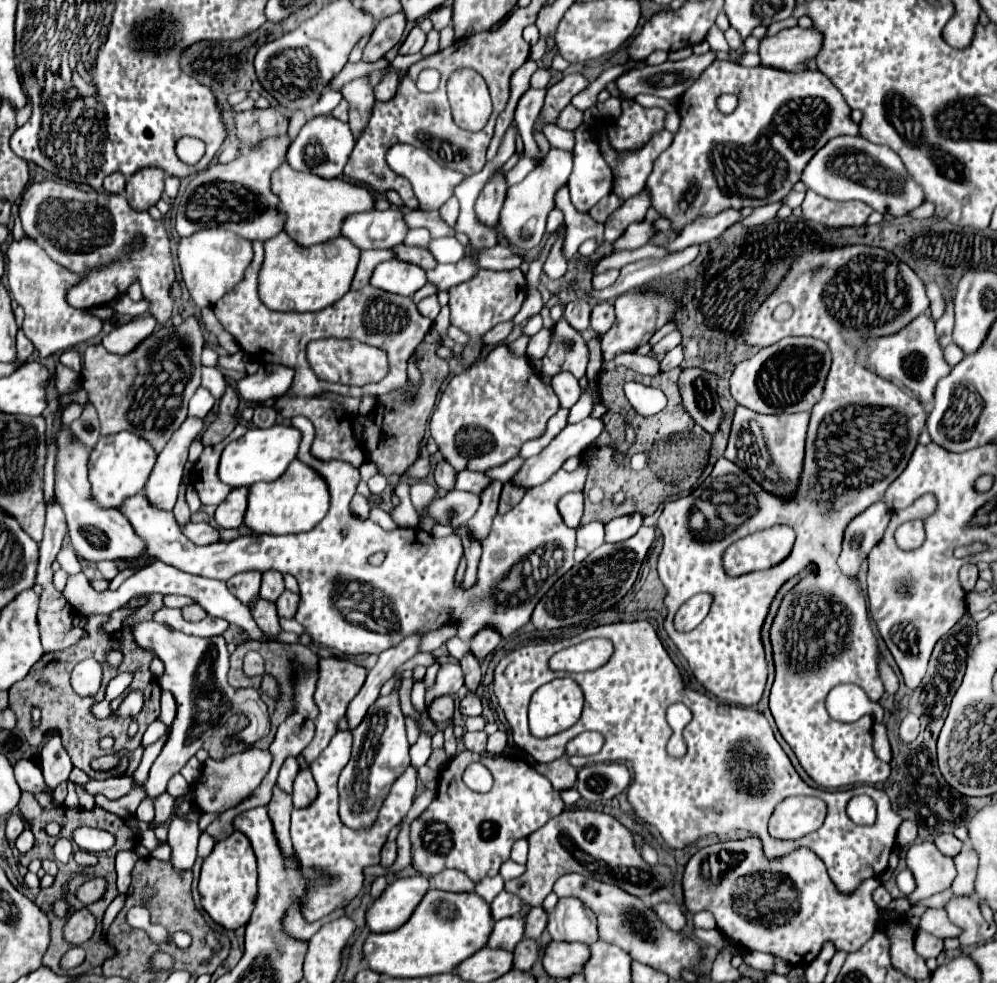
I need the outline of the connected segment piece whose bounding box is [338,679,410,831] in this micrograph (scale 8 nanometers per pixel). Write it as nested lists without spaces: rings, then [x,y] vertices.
[[[398,679],[390,695],[380,695],[376,703],[368,709],[364,721],[352,731],[352,757],[340,773],[338,793],[340,793],[340,819],[346,827],[362,831],[370,829],[378,819],[378,809],[384,797],[390,793],[394,781],[410,767],[410,743],[406,739],[404,715],[398,701]]]

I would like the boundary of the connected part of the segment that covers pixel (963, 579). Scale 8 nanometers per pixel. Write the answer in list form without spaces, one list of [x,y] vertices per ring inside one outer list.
[[[964,565],[964,567],[960,569],[960,585],[962,585],[964,591],[972,591],[976,579],[978,579],[978,569],[976,569],[976,565]]]

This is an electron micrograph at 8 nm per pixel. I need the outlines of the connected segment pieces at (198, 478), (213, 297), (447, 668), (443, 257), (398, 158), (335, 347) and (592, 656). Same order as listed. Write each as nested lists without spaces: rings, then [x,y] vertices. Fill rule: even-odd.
[[[236,425],[236,429],[230,433],[230,437],[226,437],[226,441],[212,445],[212,447],[204,447],[204,453],[200,455],[198,463],[192,469],[192,485],[198,491],[198,497],[202,501],[202,505],[220,505],[226,495],[232,489],[226,489],[226,485],[222,485],[222,481],[218,481],[218,465],[220,465],[220,455],[222,449],[242,437],[246,433],[244,425]]]
[[[202,229],[192,237],[186,237],[178,245],[178,261],[182,269],[184,285],[190,291],[192,301],[198,307],[212,307],[220,297],[224,297],[238,281],[242,281],[250,261],[254,259],[252,241],[238,237],[226,229]]]
[[[444,663],[444,665],[440,665],[438,679],[436,679],[434,687],[426,691],[426,705],[434,697],[454,695],[462,685],[464,685],[464,677],[462,677],[462,669],[460,669],[458,663]]]
[[[444,237],[444,239],[434,239],[430,241],[428,249],[436,257],[438,263],[454,263],[464,257],[464,245],[460,245],[454,237]]]
[[[396,143],[388,151],[386,161],[388,161],[388,165],[394,173],[406,177],[412,183],[414,195],[418,199],[418,209],[422,209],[422,211],[438,210],[448,200],[448,197],[452,197],[454,185],[458,185],[464,179],[462,173],[440,167],[440,163],[434,161],[432,157],[428,157],[428,153],[424,153],[422,149],[412,147],[412,145],[406,145],[406,143]]]
[[[328,337],[328,339],[310,341],[310,345],[306,347],[306,359],[308,359],[310,369],[316,373],[318,379],[330,381],[330,383],[342,383],[342,385],[356,385],[356,387],[384,379],[388,369],[390,369],[386,351],[382,351],[374,345],[354,341],[354,339]]]
[[[588,639],[574,647],[562,649],[550,659],[552,671],[594,671],[600,669],[608,659],[614,647],[610,639]]]

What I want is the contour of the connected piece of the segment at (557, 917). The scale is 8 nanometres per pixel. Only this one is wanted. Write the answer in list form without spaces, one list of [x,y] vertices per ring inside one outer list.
[[[574,897],[558,899],[548,919],[548,931],[554,941],[578,941],[586,945],[598,941],[596,919]]]

